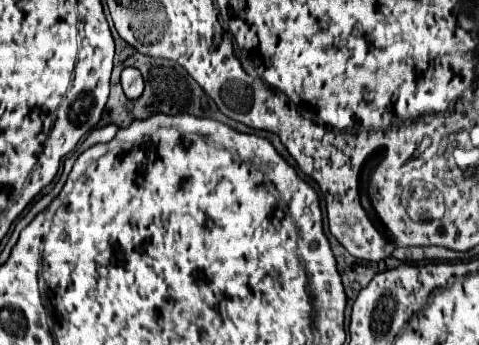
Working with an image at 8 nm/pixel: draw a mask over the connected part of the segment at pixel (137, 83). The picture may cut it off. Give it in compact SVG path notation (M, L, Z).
M125 67L123 73L121 73L121 85L123 85L123 91L125 91L125 95L129 99L141 97L141 93L143 93L143 77L141 77L139 69Z

